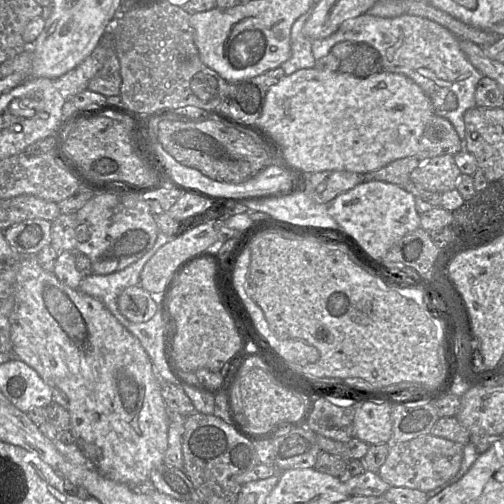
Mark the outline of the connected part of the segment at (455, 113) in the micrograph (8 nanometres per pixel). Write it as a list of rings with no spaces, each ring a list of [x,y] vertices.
[[[364,13],[344,21],[329,37],[313,40],[311,51],[315,60],[329,54],[335,44],[343,41],[351,41],[355,44],[367,43],[374,47],[381,55],[382,70],[403,74],[419,85],[429,97],[434,113],[448,119],[461,142],[465,144],[464,113],[468,109],[476,107],[475,90],[483,75],[469,62],[460,49],[459,39],[452,32],[432,20],[416,15],[404,14],[394,18],[383,18]]]

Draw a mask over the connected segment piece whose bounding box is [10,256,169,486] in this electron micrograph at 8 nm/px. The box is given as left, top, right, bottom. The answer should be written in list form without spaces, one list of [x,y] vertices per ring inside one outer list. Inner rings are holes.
[[[23,256],[17,263],[14,307],[10,316],[12,352],[33,368],[51,388],[53,402],[64,407],[70,414],[70,431],[76,445],[101,475],[118,483],[137,486],[149,480],[153,469],[164,463],[168,447],[169,410],[164,402],[159,379],[153,364],[139,340],[132,335],[111,312],[97,299],[73,289],[58,280],[53,272],[45,271],[37,262],[37,256]]]

